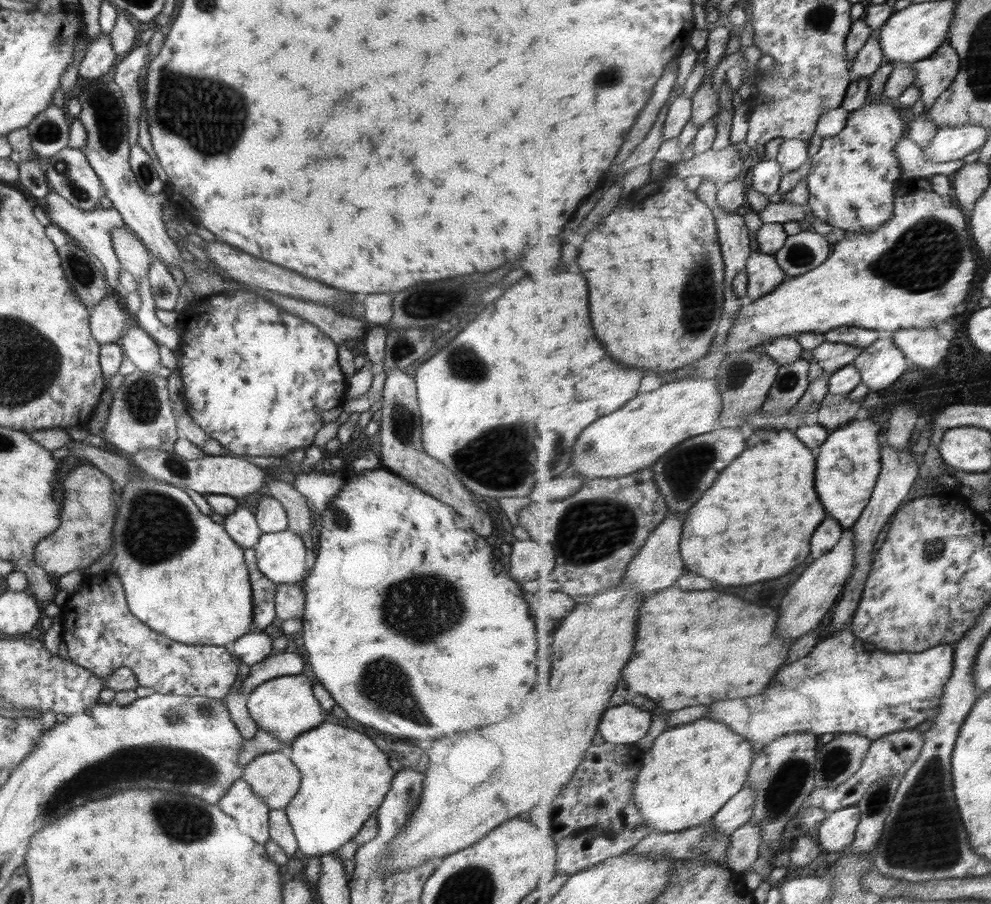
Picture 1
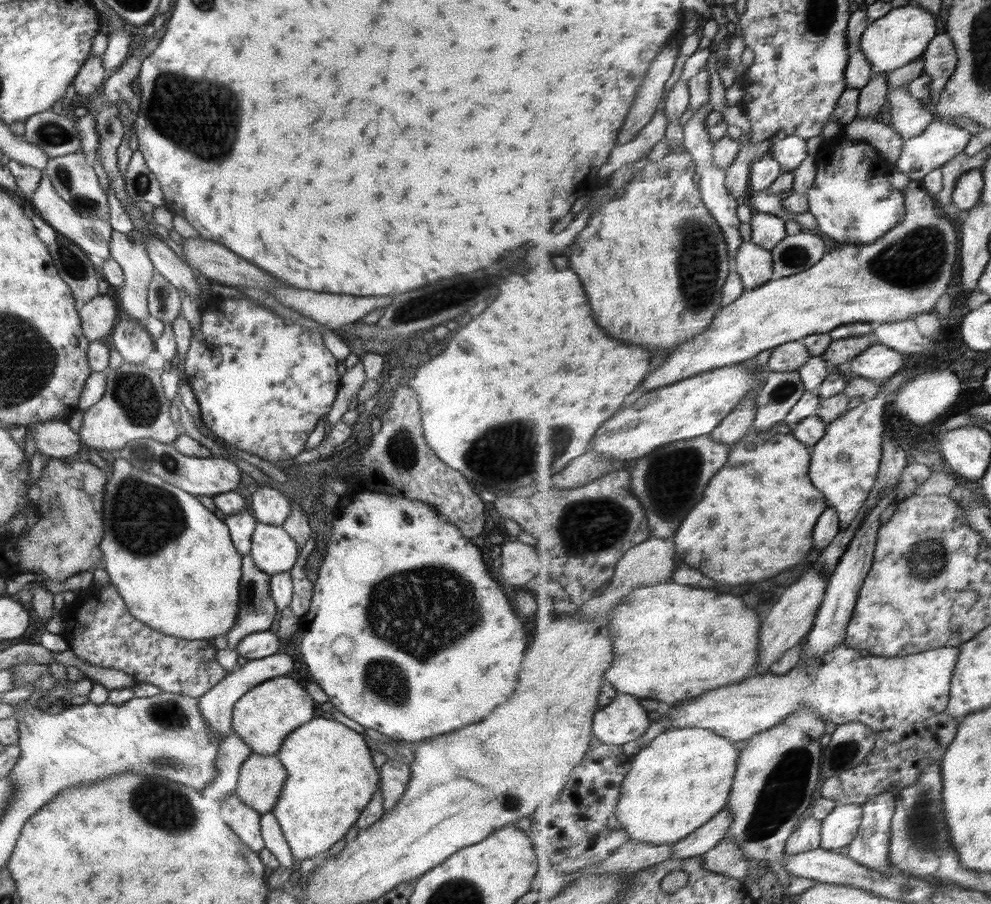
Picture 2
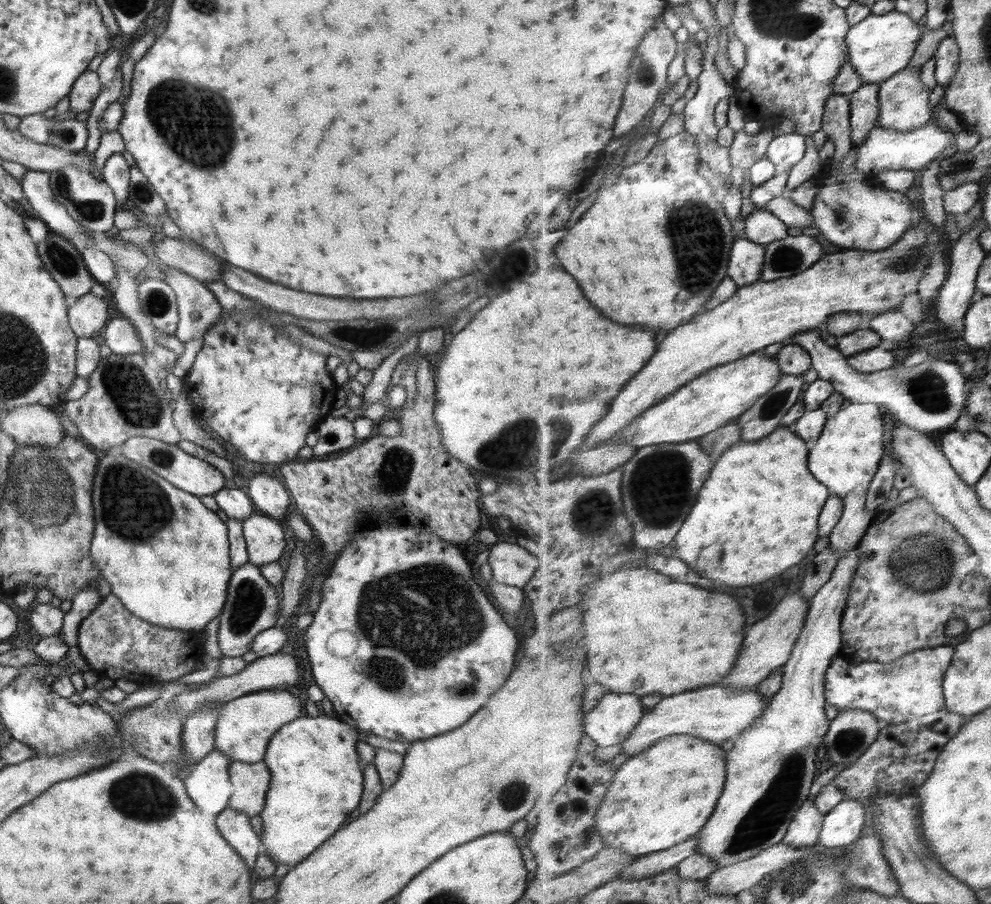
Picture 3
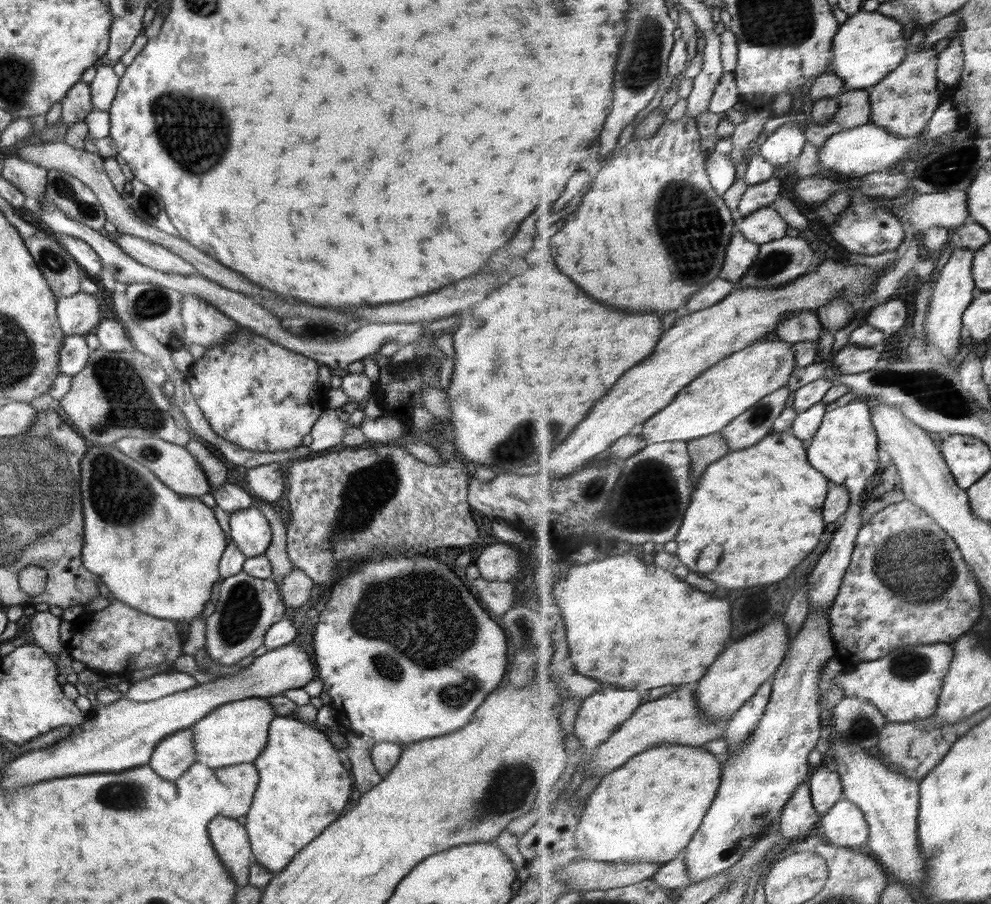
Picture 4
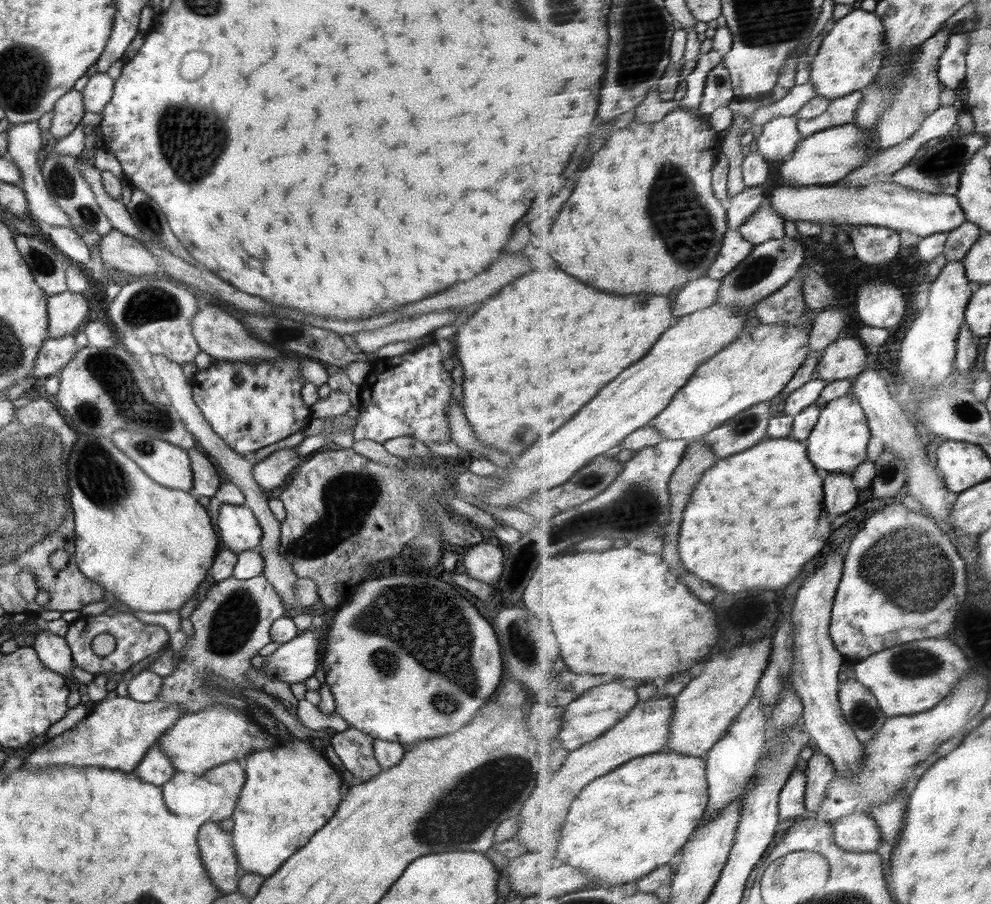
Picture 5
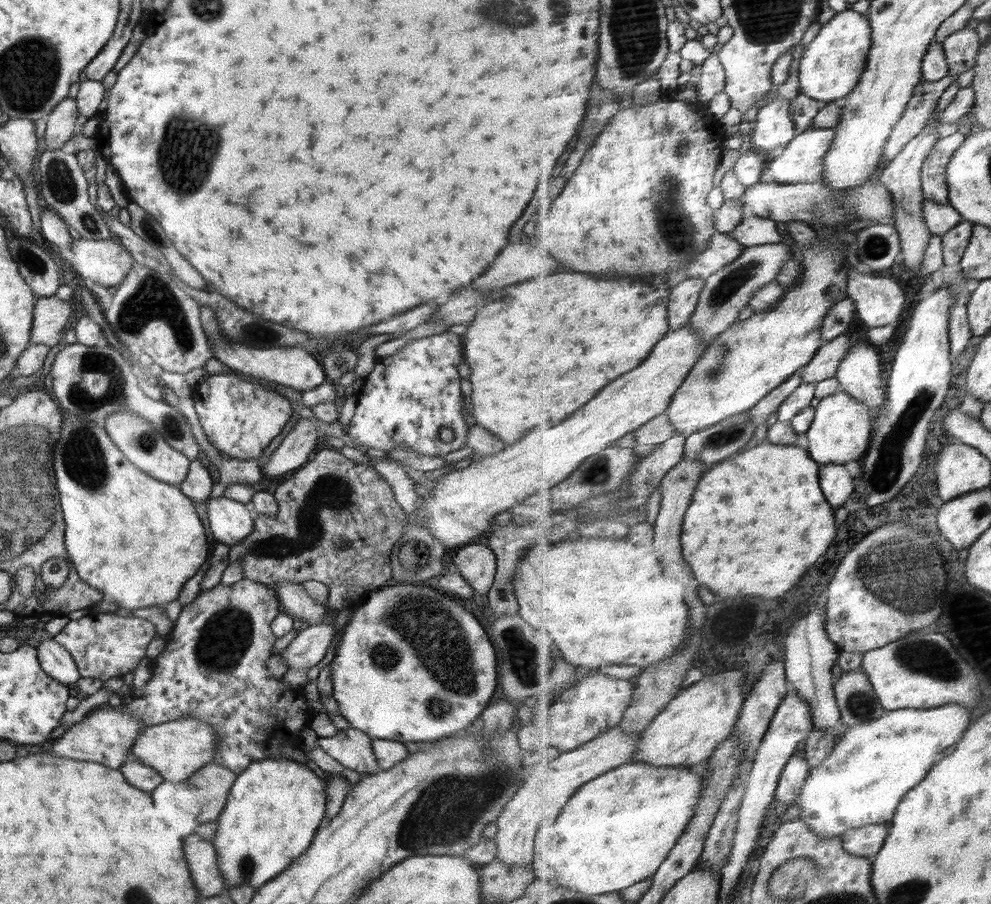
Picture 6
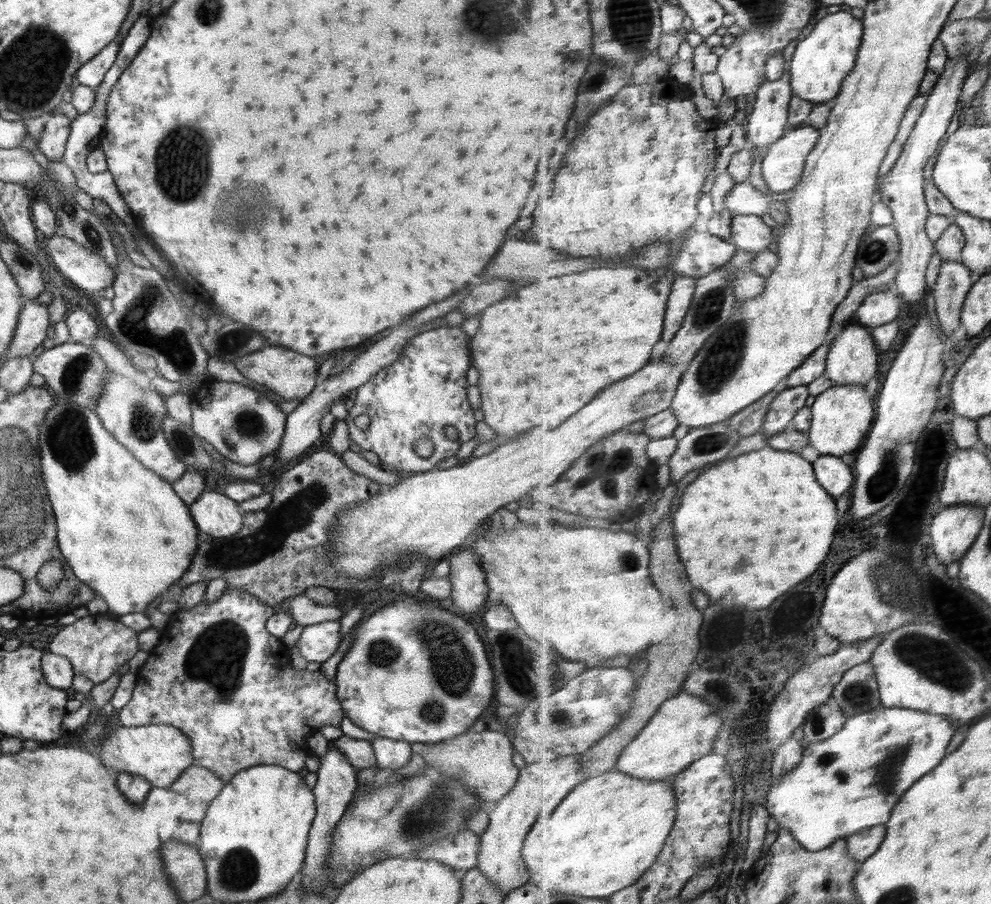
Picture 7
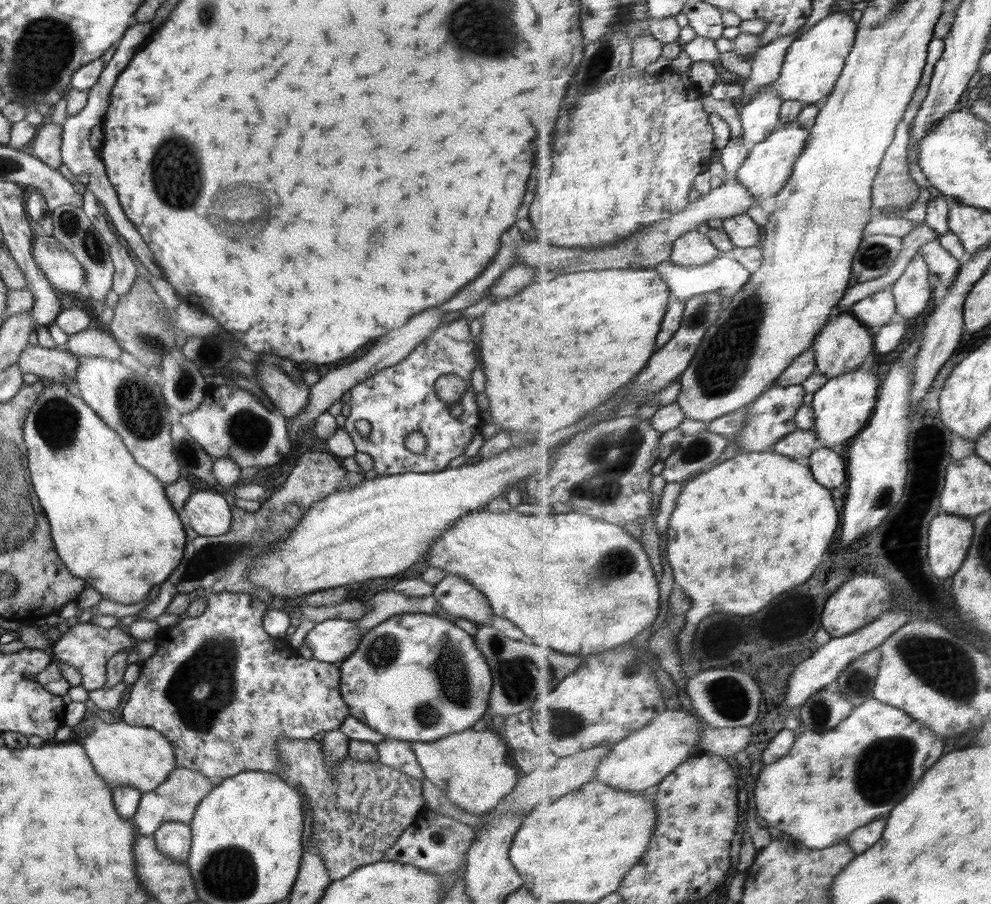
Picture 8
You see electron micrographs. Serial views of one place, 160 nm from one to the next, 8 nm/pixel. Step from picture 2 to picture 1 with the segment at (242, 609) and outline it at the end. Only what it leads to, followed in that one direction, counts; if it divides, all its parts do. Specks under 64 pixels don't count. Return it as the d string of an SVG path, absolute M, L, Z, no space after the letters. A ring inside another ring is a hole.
M253 548L244 549L244 558L249 570L253 600L252 626L256 632L272 631L275 615L275 594L277 585L268 580L257 567Z

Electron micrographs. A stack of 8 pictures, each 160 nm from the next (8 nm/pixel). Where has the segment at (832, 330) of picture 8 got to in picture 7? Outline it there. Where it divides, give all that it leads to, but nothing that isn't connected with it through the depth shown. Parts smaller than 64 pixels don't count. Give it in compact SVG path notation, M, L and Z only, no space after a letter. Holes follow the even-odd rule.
M848 325L842 333L834 339L832 351L828 355L828 368L826 376L829 376L835 385L862 385L870 384L870 380L878 374L880 368L880 354L878 346L874 342L871 328L865 325Z

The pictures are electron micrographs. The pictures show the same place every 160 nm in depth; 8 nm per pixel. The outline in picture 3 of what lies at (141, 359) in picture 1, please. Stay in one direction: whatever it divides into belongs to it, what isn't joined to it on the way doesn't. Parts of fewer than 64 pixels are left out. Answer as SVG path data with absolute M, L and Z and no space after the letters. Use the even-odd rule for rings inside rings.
M124 317L108 321L99 339L112 350L113 354L120 356L142 354L145 350L135 326Z

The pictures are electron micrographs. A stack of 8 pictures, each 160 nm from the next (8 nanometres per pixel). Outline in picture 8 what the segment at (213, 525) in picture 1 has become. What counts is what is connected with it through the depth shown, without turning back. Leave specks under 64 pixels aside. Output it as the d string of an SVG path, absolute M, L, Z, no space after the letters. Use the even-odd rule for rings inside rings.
M63 382L46 384L46 388L36 399L36 404L32 406L30 413L26 416L23 426L23 439L27 446L27 460L28 466L30 466L32 484L34 484L34 490L38 494L38 498L40 498L44 514L50 520L50 526L52 526L51 539L64 566L67 566L67 569L74 576L84 580L87 587L95 588L100 592L103 598L126 605L133 605L147 600L150 589L156 584L161 585L179 567L183 560L183 552L187 543L182 521L176 514L171 500L168 500L168 497L164 494L165 486L158 482L151 472L148 472L134 460L132 453L127 449L120 436L116 434L116 431L106 425L96 415L96 412L93 412L92 408L88 407L84 399Z

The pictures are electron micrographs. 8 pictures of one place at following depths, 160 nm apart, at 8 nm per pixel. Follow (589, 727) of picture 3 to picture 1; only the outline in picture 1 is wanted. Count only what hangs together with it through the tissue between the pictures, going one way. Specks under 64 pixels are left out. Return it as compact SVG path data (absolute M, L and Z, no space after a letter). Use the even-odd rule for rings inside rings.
M628 702L607 710L599 732L606 742L632 744L646 738L652 724L652 711Z

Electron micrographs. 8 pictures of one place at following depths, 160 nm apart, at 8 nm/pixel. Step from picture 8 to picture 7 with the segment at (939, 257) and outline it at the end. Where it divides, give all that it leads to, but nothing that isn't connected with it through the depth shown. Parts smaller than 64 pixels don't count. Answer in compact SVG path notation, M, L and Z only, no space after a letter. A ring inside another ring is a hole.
M946 260L939 281L931 290L936 298L940 328L947 338L952 338L963 324L962 311L975 285L972 271L961 260Z

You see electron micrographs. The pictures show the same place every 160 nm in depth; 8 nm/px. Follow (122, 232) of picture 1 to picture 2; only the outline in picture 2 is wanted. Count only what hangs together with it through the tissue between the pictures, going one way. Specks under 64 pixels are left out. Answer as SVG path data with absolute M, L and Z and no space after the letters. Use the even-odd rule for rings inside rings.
M113 231L109 244L110 256L121 266L124 286L120 287L120 306L142 326L149 314L147 294L155 268L148 256L145 243Z

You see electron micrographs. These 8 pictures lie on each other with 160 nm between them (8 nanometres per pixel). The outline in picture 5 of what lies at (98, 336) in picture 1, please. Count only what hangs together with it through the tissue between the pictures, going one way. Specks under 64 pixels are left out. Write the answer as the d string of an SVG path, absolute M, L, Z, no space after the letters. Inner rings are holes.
M64 291L47 297L48 336L76 335L87 323L88 301L82 293Z

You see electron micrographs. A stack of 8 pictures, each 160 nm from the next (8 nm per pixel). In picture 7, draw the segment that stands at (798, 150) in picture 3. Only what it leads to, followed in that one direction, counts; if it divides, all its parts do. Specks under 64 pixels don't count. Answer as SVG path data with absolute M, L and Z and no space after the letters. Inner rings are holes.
M792 43L787 48L784 52L787 60L787 73L780 80L766 80L764 82L761 89L754 94L755 103L749 108L747 116L743 120L748 143L753 145L755 151L760 151L763 154L781 138L784 138L790 127L791 102L796 95L792 84L791 60L795 58L797 48L797 43Z

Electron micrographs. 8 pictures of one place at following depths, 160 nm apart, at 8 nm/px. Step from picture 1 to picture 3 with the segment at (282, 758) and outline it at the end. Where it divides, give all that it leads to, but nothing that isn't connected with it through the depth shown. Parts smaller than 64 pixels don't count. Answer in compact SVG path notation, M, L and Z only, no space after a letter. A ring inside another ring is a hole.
M231 761L228 767L233 793L229 800L230 808L247 814L259 815L264 808L271 774L264 761L254 764Z

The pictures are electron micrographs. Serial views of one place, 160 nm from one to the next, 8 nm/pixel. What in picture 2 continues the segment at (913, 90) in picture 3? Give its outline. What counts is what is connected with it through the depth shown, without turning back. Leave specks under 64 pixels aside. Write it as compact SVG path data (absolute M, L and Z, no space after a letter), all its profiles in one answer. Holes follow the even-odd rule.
M910 85L898 88L889 96L891 109L886 118L893 132L898 132L906 141L924 134L935 122L934 114L926 107L927 99L911 95Z

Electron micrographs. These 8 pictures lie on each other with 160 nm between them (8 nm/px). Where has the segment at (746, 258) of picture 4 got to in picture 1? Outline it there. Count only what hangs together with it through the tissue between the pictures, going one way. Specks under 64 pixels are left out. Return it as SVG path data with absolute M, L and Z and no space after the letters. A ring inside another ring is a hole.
M760 249L753 251L747 264L749 274L749 295L747 301L760 300L787 282L787 272L775 255L766 254Z

